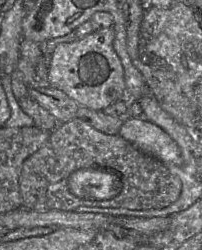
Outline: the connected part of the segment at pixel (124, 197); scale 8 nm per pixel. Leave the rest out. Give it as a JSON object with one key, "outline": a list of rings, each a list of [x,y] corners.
{"outline":[[[73,118],[59,123],[47,142],[23,162],[19,188],[21,207],[26,209],[75,211],[80,206],[88,206],[149,210],[174,203],[180,196],[182,184],[161,161],[141,152],[119,134],[105,134],[87,122]]]}

